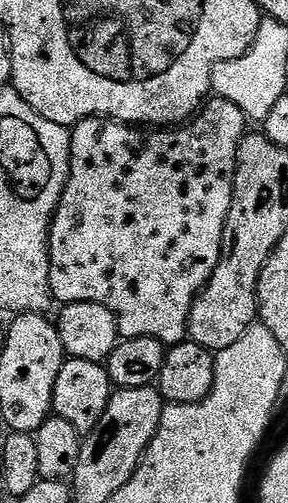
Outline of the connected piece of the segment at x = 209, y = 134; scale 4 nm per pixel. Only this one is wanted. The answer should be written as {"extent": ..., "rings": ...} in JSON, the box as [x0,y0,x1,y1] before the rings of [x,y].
{"extent":[49,98,247,346],"rings":[[[213,98],[200,109],[196,118],[184,126],[172,130],[142,130],[137,126],[119,124],[100,116],[89,116],[71,128],[71,150],[69,151],[69,171],[53,209],[53,223],[49,225],[49,291],[58,305],[75,302],[95,302],[107,306],[115,314],[117,328],[124,339],[155,338],[160,344],[172,346],[186,339],[189,330],[189,315],[193,304],[208,284],[211,274],[221,257],[223,230],[227,214],[233,201],[233,175],[237,173],[237,147],[247,135],[247,117],[235,102]]]}

